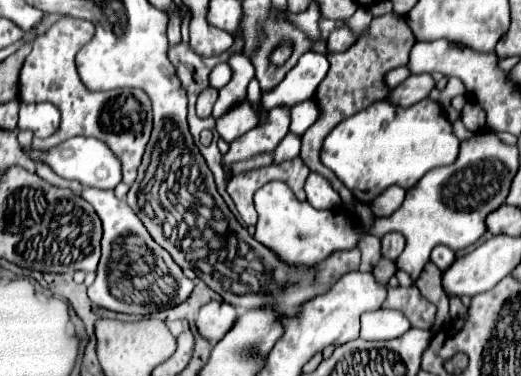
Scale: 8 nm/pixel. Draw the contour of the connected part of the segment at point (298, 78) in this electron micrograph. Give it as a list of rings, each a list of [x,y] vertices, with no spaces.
[[[305,52],[297,66],[289,70],[289,74],[283,78],[283,82],[279,86],[275,86],[275,90],[267,90],[261,92],[261,108],[265,112],[277,108],[277,106],[295,106],[303,100],[313,98],[317,86],[323,82],[325,74],[329,70],[329,60],[327,56],[319,54],[319,52]]]

